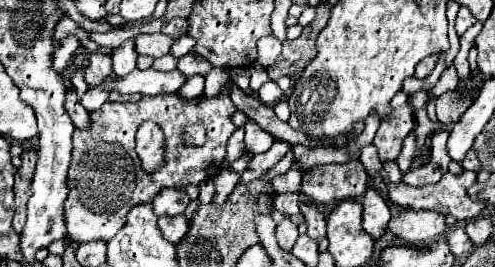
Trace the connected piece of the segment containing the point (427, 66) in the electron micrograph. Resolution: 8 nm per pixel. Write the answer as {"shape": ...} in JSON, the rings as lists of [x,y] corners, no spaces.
{"shape":[[[427,57],[427,59],[419,61],[417,71],[415,71],[415,77],[417,77],[417,79],[425,79],[425,77],[429,77],[429,73],[433,71],[433,65],[435,65],[435,57]]]}

